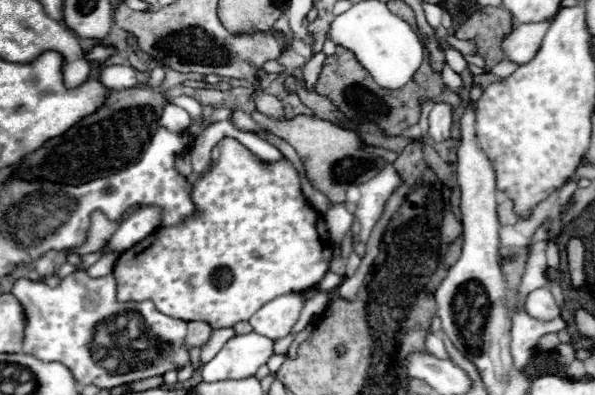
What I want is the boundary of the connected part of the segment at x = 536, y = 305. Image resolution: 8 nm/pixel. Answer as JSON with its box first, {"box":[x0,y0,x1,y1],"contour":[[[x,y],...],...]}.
{"box":[525,287,559,321],"contour":[[[539,287],[535,291],[531,291],[525,299],[525,313],[541,319],[541,321],[551,321],[555,317],[559,317],[559,305],[555,303],[551,291],[547,287]]]}

